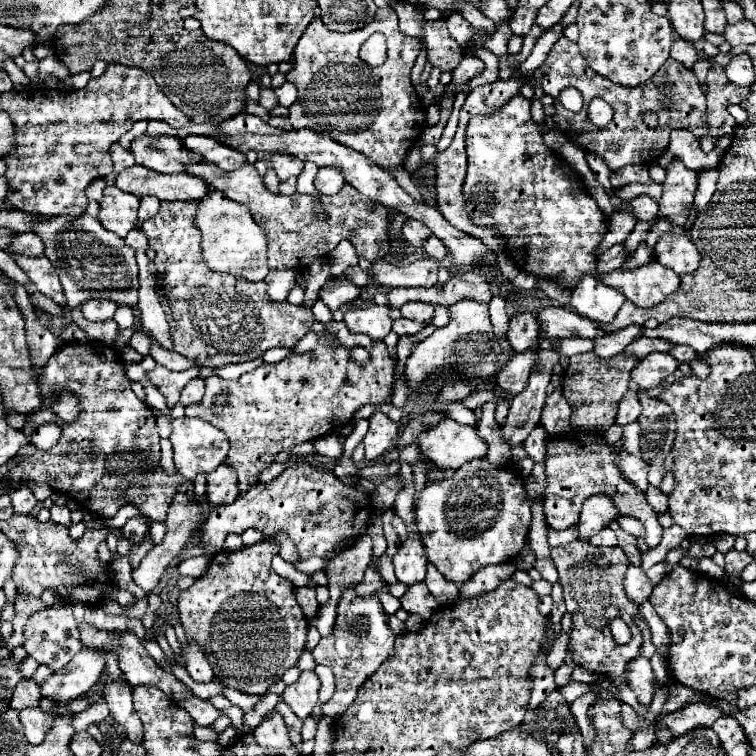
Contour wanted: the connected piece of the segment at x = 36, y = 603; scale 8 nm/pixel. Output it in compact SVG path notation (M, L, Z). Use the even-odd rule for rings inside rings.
M18 597L16 601L14 601L14 607L16 607L16 611L18 613L22 613L22 615L32 615L34 611L40 611L40 609L44 609L46 605L40 601L40 599L22 599L22 597Z

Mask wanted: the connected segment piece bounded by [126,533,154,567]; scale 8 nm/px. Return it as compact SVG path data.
M148 533L140 543L132 543L130 541L130 551L128 551L128 559L130 559L130 565L132 567L138 567L140 561L150 553L150 549L154 547L154 541L152 541L152 535Z

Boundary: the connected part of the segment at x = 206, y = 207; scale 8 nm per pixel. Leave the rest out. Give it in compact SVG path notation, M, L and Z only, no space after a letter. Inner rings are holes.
M222 191L208 193L208 197L198 203L196 225L202 231L202 253L210 269L232 273L248 281L262 281L268 275L264 231L254 223L250 211L242 203L228 199Z

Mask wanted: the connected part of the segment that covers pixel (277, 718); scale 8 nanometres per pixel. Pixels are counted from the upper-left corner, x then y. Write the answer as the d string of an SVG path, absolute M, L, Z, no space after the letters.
M276 711L266 721L262 721L252 731L252 735L260 747L268 747L268 749L288 749L292 745L286 725L284 725L284 719Z

